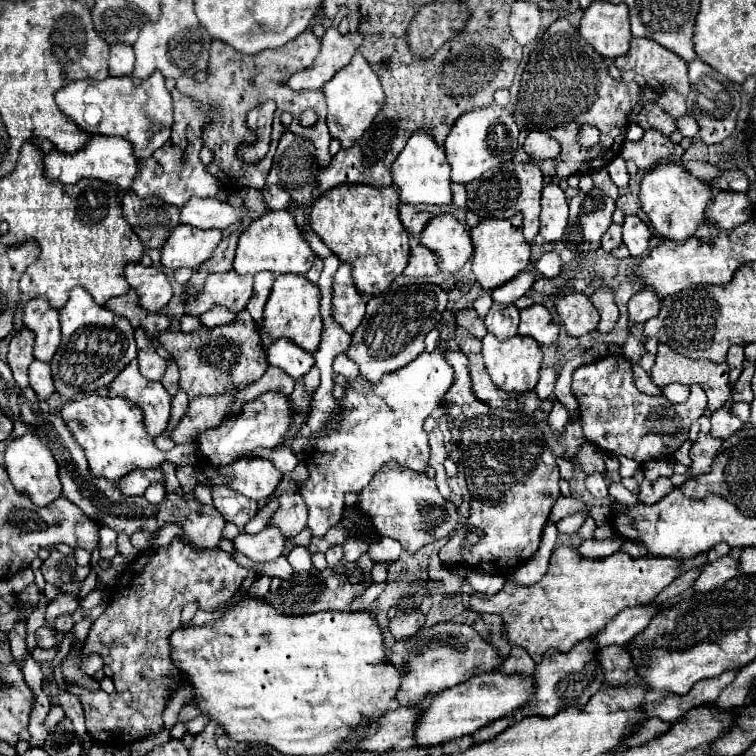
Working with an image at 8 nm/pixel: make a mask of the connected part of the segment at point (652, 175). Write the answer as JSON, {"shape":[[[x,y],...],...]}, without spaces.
{"shape":[[[658,163],[648,171],[640,185],[640,203],[646,211],[654,229],[676,243],[684,243],[694,231],[706,221],[706,207],[712,199],[712,189],[702,179],[694,177],[684,165],[678,163]]]}

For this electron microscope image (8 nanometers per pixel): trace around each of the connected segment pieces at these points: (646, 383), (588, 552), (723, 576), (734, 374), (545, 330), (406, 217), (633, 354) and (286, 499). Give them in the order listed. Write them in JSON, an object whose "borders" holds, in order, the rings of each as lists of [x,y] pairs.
{"borders":[[[[632,365],[632,373],[634,373],[634,385],[638,387],[638,391],[646,393],[646,395],[660,395],[660,387],[656,387],[648,373],[640,367],[640,365]]],[[[614,535],[612,539],[606,539],[606,541],[594,541],[594,539],[588,539],[584,541],[580,547],[578,547],[578,553],[586,559],[596,559],[596,557],[608,557],[612,553],[616,553],[622,545],[622,537]]],[[[734,553],[718,557],[714,563],[708,563],[702,571],[702,575],[696,579],[694,589],[698,591],[712,591],[714,587],[720,587],[728,579],[738,575],[738,557]]],[[[738,345],[730,347],[728,359],[726,359],[726,363],[730,365],[730,383],[736,383],[736,379],[740,377],[740,373],[742,373],[742,361],[744,361],[744,349],[738,347]]],[[[532,305],[520,311],[520,335],[532,337],[540,345],[550,345],[558,341],[558,331],[558,325],[552,321],[552,315],[544,305]]],[[[400,203],[400,221],[404,223],[404,227],[408,229],[410,235],[420,235],[426,227],[426,223],[430,221],[430,213],[428,211],[420,211],[416,207],[410,207],[410,203]]],[[[628,337],[628,341],[624,343],[624,357],[628,359],[628,361],[632,361],[632,363],[638,363],[638,359],[640,359],[640,355],[644,353],[646,349],[644,349],[644,343],[640,341],[640,339],[636,339],[636,337]]],[[[298,489],[286,491],[286,493],[282,493],[282,497],[278,501],[280,501],[280,509],[272,515],[268,525],[280,527],[282,533],[288,537],[298,535],[306,527],[306,519],[308,519],[306,505],[302,503],[300,491]]]]}

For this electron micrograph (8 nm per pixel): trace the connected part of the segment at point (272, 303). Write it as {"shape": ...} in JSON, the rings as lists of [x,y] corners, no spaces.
{"shape":[[[278,275],[264,307],[262,327],[274,337],[286,337],[294,341],[298,347],[316,353],[322,335],[322,319],[320,319],[320,289],[304,275]]]}

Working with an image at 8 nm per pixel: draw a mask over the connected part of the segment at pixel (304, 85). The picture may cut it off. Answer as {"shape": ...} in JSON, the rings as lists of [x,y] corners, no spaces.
{"shape":[[[330,27],[324,37],[322,37],[322,49],[312,63],[310,69],[298,71],[290,77],[288,85],[296,91],[300,89],[322,89],[324,83],[350,59],[356,55],[358,47],[362,45],[362,35],[356,33],[346,33],[342,35],[336,27]]]}

